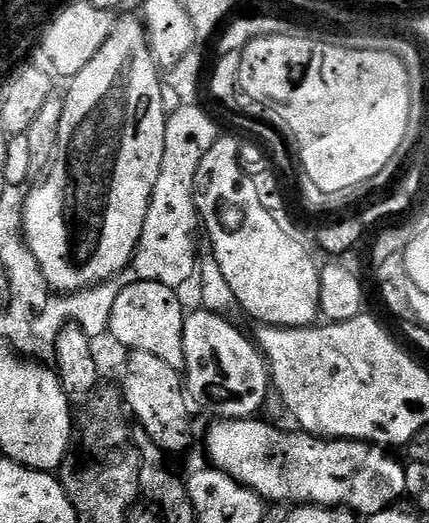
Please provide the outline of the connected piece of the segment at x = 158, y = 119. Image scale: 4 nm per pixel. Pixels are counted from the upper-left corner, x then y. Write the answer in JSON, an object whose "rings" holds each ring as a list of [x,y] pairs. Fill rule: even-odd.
{"rings":[[[138,16],[123,19],[121,17],[116,20],[113,31],[109,39],[105,39],[101,51],[97,51],[97,55],[93,55],[93,59],[89,59],[89,63],[81,67],[76,77],[70,78],[71,90],[63,97],[65,115],[61,115],[61,131],[57,131],[57,147],[45,173],[47,178],[40,185],[32,184],[26,190],[23,205],[22,237],[33,259],[40,265],[48,288],[56,294],[79,293],[82,289],[101,284],[102,281],[112,280],[131,264],[131,258],[135,256],[135,248],[141,239],[141,227],[145,227],[145,215],[149,211],[149,199],[153,195],[153,187],[157,187],[157,175],[161,175],[161,159],[165,155],[165,127],[169,115],[161,105],[162,83],[160,66],[155,64],[151,44],[147,42],[146,28]]]}

